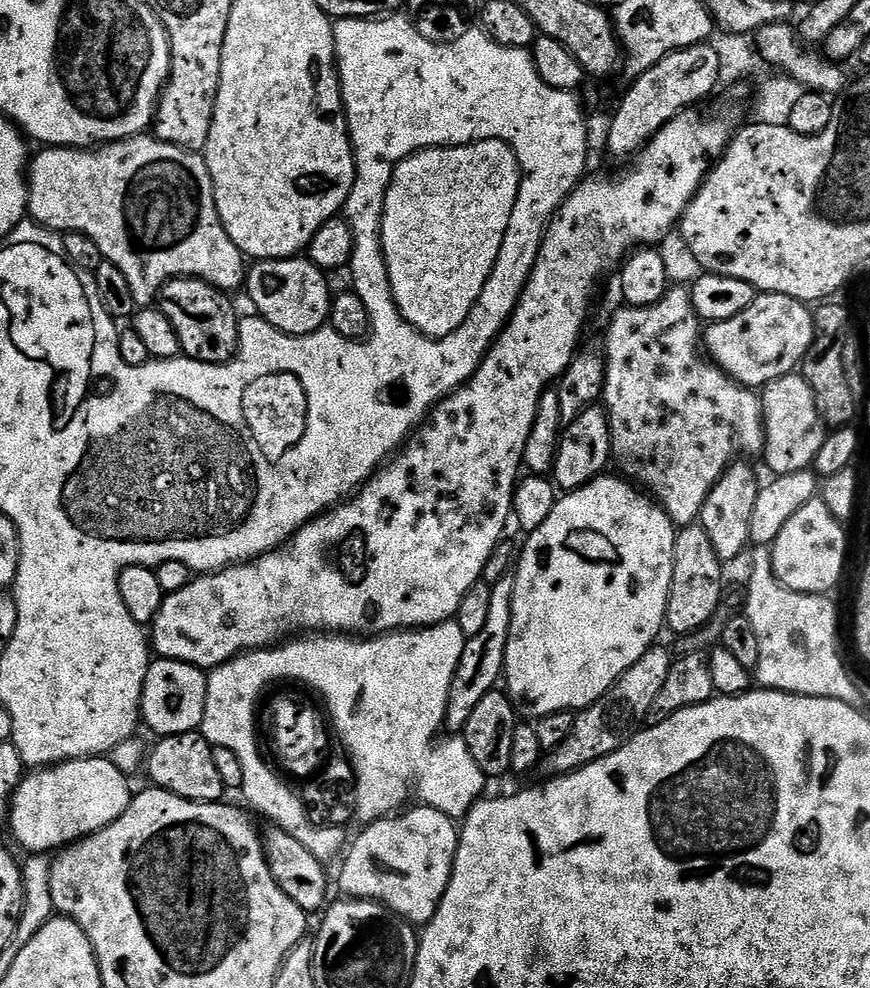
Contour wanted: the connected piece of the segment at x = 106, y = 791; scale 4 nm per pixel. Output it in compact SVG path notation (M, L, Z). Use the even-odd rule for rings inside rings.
M108 758L66 760L62 764L29 771L12 794L12 832L16 835L17 842L25 848L25 853L52 854L63 850L68 845L110 826L110 822L114 822L124 813L134 795L133 789L128 789L128 782L129 777L121 773L117 766L112 765Z

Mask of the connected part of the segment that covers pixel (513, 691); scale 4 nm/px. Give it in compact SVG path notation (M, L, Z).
M601 474L573 492L563 493L557 499L554 510L550 510L550 518L538 526L538 530L527 533L524 549L519 549L518 563L515 565L516 585L512 595L512 621L510 622L510 638L504 655L503 683L516 711L524 718L539 718L546 714L559 712L583 712L594 702L598 702L646 654L648 648L657 643L661 628L665 627L664 615L666 602L670 594L670 582L674 578L674 542L678 531L670 517L665 514L659 504L653 502L635 483L621 478L619 475Z

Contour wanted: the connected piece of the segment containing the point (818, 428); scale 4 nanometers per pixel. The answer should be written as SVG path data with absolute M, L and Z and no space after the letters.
M803 375L783 376L765 384L762 389L764 410L764 450L762 460L768 463L773 477L809 471L815 465L818 450L826 435L826 425L816 409L814 394Z

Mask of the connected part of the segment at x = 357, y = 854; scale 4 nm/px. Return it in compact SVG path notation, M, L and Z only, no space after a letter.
M427 806L415 807L409 807L391 818L373 820L371 824L359 829L361 832L357 834L356 841L347 845L343 857L345 860L340 868L340 888L345 897L376 900L409 924L423 926L434 918L442 894L446 894L446 886L452 877L456 848L460 845L460 833L457 821L451 820L446 814Z

